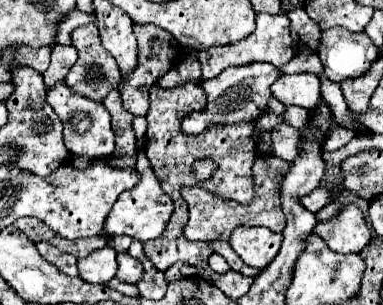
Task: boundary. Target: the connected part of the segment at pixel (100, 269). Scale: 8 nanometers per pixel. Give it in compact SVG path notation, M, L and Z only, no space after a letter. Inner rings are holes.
M103 247L93 251L89 257L79 259L79 277L87 283L109 283L117 273L117 251L113 247Z

